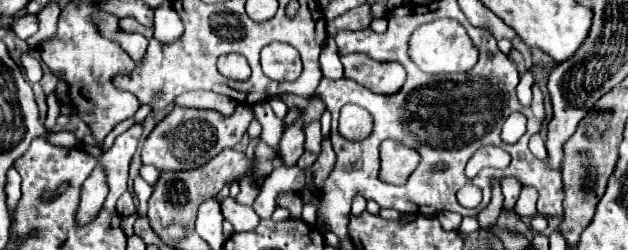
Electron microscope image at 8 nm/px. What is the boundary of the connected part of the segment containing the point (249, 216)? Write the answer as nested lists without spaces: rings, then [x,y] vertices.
[[[227,196],[221,202],[221,212],[225,216],[225,220],[229,220],[235,228],[235,232],[243,232],[243,230],[251,230],[255,228],[255,224],[259,224],[259,216],[255,214],[255,210],[251,206],[243,206],[239,204],[235,198]]]

